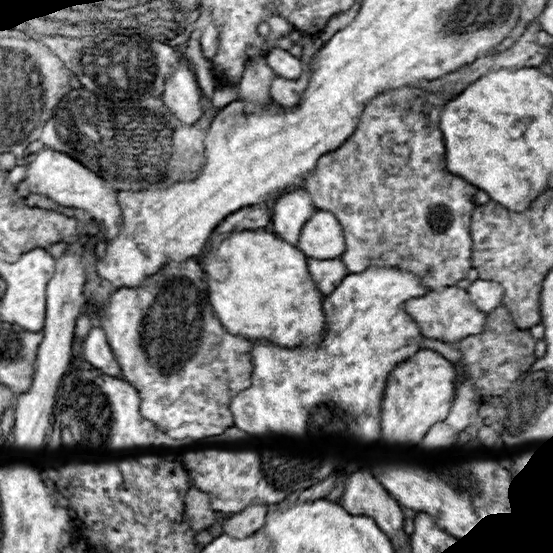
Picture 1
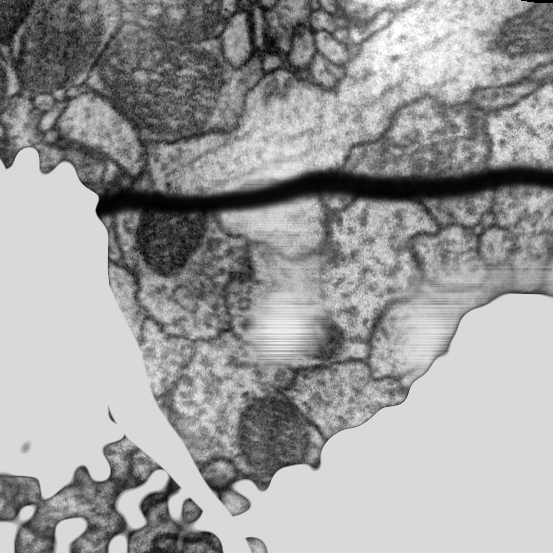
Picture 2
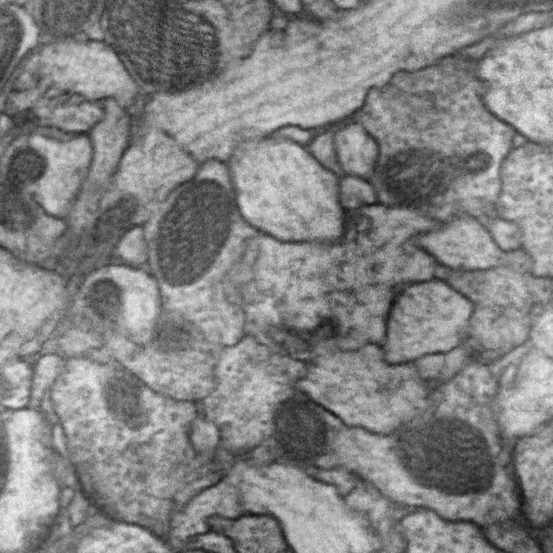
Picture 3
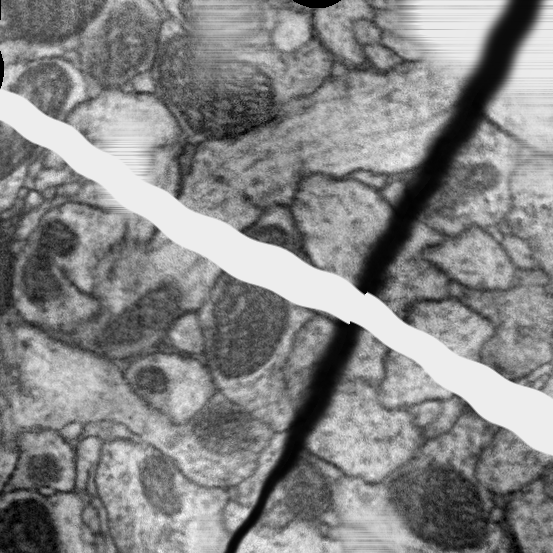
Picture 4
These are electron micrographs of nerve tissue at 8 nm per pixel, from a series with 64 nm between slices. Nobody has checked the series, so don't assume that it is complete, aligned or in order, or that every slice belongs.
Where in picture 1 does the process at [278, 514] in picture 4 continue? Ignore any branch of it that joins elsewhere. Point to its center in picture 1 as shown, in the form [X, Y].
[247, 524]

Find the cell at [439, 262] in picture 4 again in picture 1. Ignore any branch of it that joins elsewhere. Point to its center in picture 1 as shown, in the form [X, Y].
[453, 316]

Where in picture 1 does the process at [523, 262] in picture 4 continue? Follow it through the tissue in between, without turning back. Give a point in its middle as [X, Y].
[488, 295]

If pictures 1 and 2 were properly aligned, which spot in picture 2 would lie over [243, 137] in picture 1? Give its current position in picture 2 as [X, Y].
[281, 109]

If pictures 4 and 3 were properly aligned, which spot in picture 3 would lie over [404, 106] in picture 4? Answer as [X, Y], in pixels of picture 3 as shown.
[336, 55]

